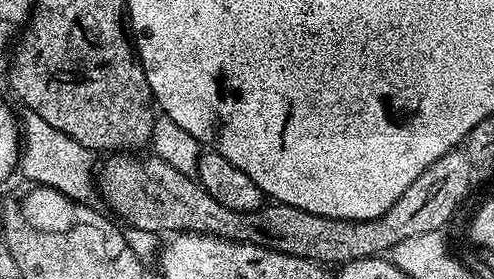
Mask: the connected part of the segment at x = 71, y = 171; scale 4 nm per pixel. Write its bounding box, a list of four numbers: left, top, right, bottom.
[18,109,96,202]

